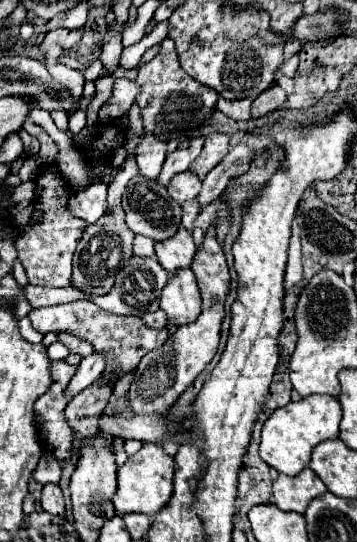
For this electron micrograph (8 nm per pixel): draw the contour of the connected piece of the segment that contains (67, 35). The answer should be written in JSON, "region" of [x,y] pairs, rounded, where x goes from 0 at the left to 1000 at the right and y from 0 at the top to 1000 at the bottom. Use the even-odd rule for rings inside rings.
{"region":[[[157,52],[146,59],[129,63],[123,77],[112,81],[118,92],[134,92],[146,81],[168,81],[174,89],[202,89],[235,63],[235,52],[213,52],[213,55],[190,55],[190,52]]]}

